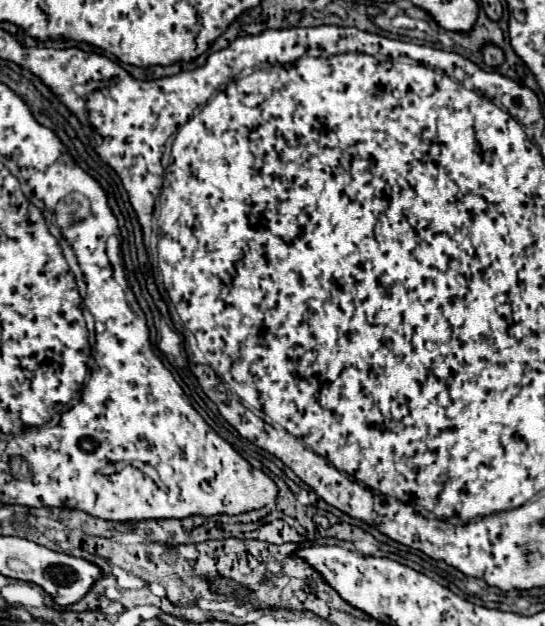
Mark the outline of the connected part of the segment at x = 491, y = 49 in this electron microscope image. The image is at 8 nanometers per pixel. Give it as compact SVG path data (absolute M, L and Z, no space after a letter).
M485 44L485 46L481 46L481 54L483 54L483 62L485 62L487 66L499 66L499 64L503 64L503 60L505 60L503 50L497 48L495 44Z

